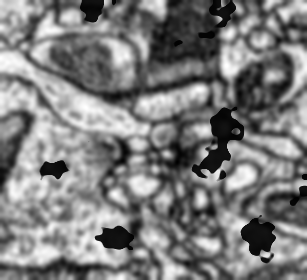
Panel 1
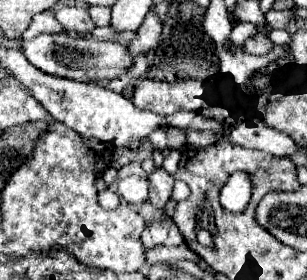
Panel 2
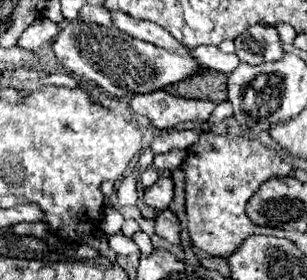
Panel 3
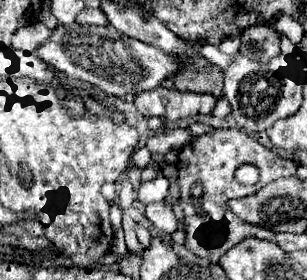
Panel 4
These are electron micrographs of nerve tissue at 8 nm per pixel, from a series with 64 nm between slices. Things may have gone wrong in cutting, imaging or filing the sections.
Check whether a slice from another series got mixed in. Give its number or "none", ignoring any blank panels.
none

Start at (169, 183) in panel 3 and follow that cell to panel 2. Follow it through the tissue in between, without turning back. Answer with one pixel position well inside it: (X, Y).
(135, 190)

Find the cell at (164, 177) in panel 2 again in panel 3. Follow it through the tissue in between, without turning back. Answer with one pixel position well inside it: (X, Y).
(166, 221)

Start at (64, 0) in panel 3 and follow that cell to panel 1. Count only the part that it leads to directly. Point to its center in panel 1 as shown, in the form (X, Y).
(69, 16)

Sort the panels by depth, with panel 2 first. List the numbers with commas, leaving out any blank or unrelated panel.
2, 1, 4, 3

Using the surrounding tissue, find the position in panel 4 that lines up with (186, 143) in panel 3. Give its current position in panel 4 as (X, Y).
(186, 141)

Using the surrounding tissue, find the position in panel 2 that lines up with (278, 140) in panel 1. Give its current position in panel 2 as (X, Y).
(279, 140)

